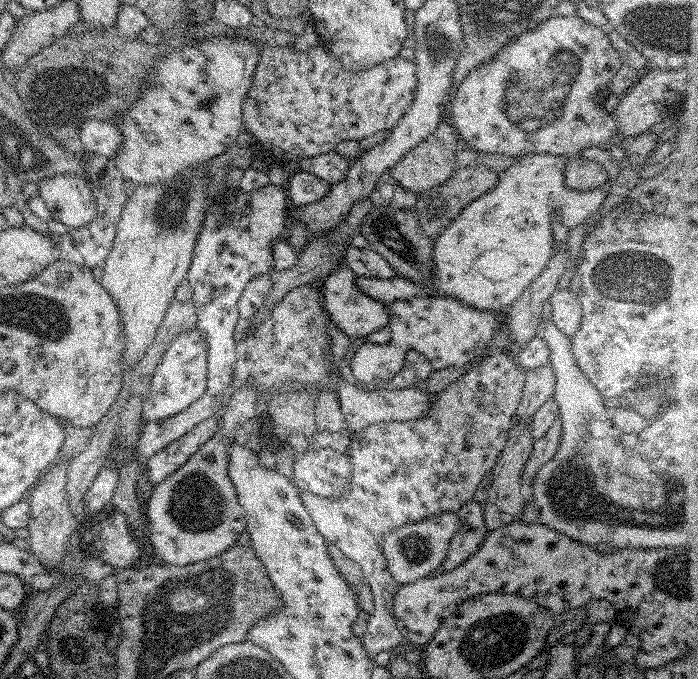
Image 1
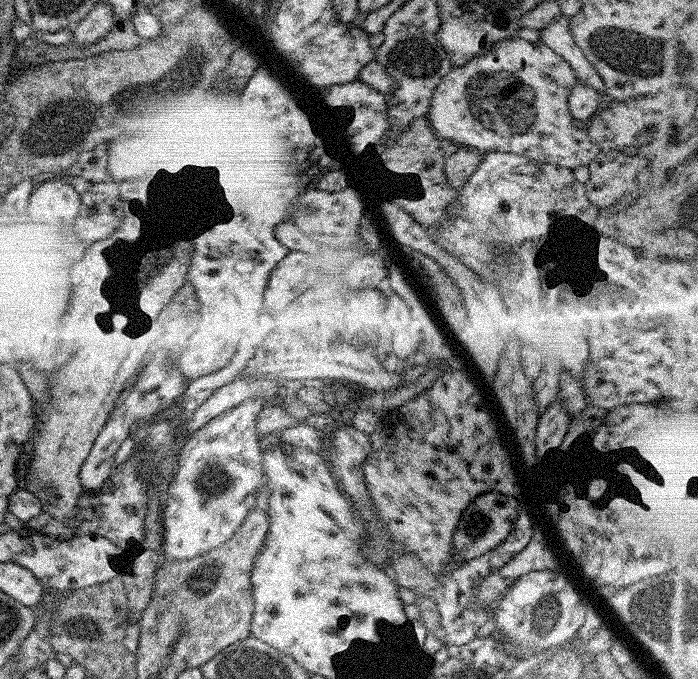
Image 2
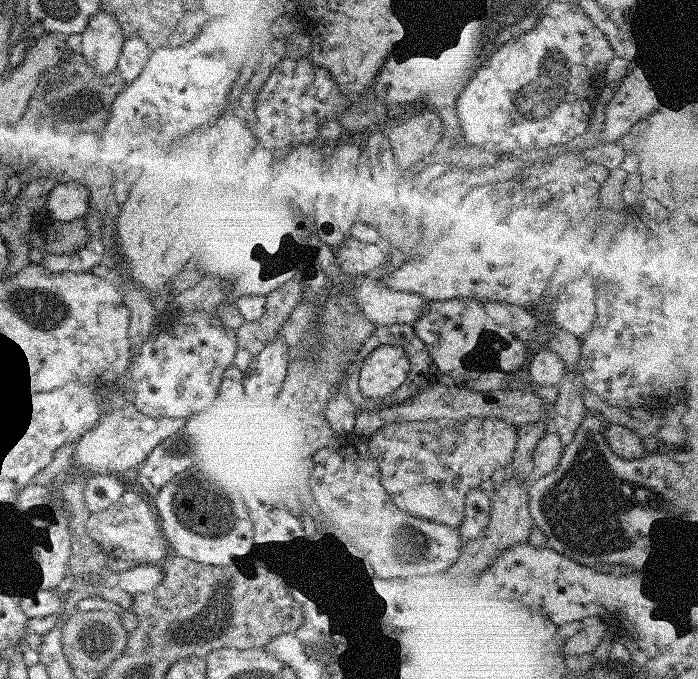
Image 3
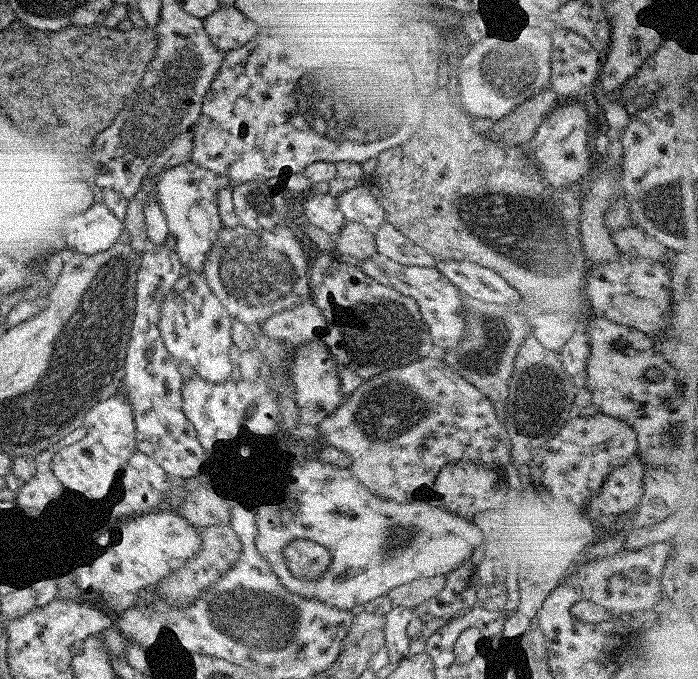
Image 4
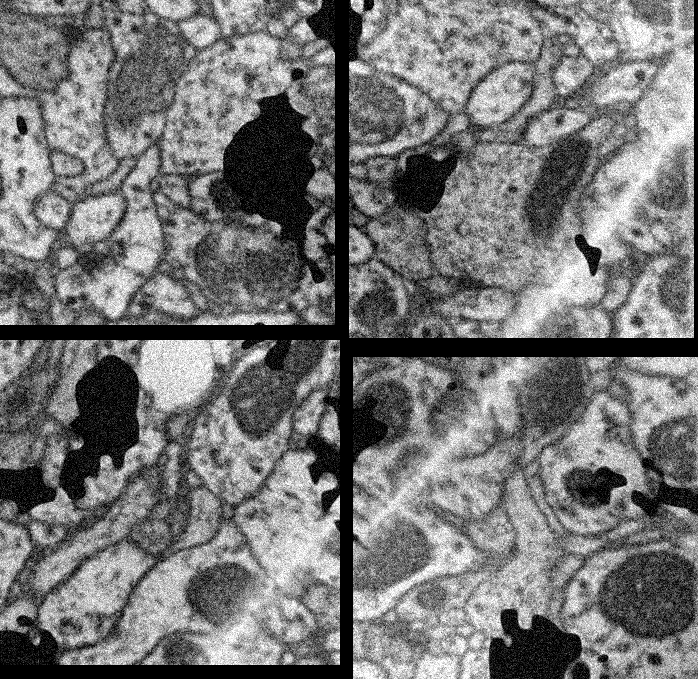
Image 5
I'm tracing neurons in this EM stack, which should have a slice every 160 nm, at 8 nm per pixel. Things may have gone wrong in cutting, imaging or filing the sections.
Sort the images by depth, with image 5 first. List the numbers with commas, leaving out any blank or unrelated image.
5, 4, 2, 1, 3

